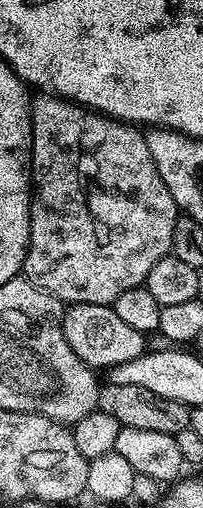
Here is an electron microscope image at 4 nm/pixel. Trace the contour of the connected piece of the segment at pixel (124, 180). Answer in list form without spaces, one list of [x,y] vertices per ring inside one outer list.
[[[51,92],[36,93],[31,99],[31,184],[31,231],[21,274],[38,290],[44,290],[60,302],[111,306],[117,296],[121,296],[121,292],[144,285],[149,276],[149,268],[153,268],[157,260],[171,254],[173,224],[178,220],[181,211],[169,193],[169,188],[165,188],[165,180],[161,180],[161,172],[157,172],[157,164],[153,164],[153,156],[149,156],[149,144],[144,131],[138,125],[128,124],[118,118],[109,118],[106,114],[88,110],[78,102],[70,102],[68,98],[60,98]]]

